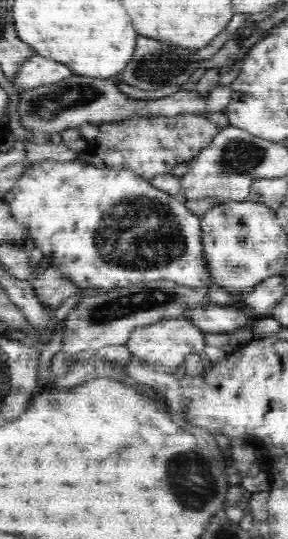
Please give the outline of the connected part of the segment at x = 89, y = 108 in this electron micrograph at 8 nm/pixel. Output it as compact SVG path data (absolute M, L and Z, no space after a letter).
M74 75L72 78L54 82L54 84L46 84L44 86L36 87L33 89L26 89L20 92L18 114L20 116L22 125L30 130L33 134L42 137L43 134L49 135L68 130L68 128L80 128L85 124L110 124L110 122L120 122L120 120L130 120L133 116L176 116L178 114L198 114L205 116L207 114L216 114L216 112L226 111L229 103L231 102L232 89L230 86L216 85L216 87L208 94L208 96L200 95L196 90L178 91L172 96L166 98L158 98L156 100L134 100L128 98L118 87L114 81L108 79L99 79L91 76Z

